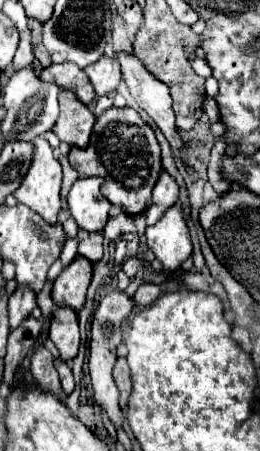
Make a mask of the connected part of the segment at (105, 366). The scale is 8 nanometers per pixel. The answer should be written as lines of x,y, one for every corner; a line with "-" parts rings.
116,290
100,300
94,322
92,322
92,330
90,330
88,366
90,366
92,388
94,388
94,400
98,406
102,406
106,410
108,418
112,420
112,424
116,428
122,426
122,410
118,406
118,388
116,388
116,382
112,378
112,368
116,364
116,350
122,344
122,326
128,320
128,316
134,312
134,308
136,308
136,302
132,298
128,298
124,292

